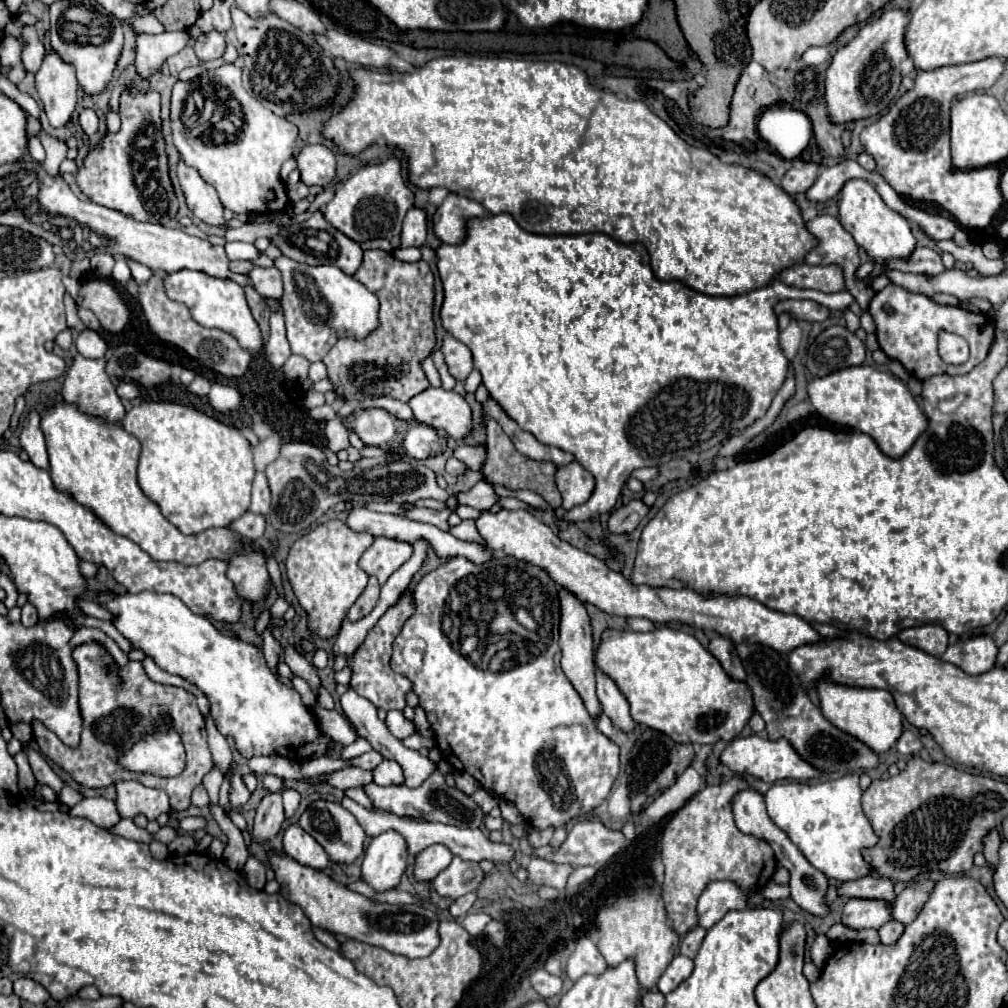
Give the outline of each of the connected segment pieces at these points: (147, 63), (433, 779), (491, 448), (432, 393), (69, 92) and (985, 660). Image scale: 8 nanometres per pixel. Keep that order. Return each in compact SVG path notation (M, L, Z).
M168 31L162 35L136 35L136 69L140 77L150 77L162 69L170 55L176 55L186 47L186 31Z
M440 773L430 775L418 789L408 789L404 785L380 787L376 783L368 783L362 789L366 791L366 795L372 799L372 803L378 809L394 813L394 815L422 817L426 821L440 821L440 823L448 823L448 825L456 825L456 827L478 827L484 819L484 811L480 809L480 805L472 797L462 793L460 789L448 787Z
M488 419L488 425L486 425L486 449L488 449L488 459L482 465L482 475L486 477L486 481L490 481L492 485L496 485L496 483L504 485L512 491L518 491L518 489L536 491L554 509L558 509L562 505L562 495L560 495L556 481L554 481L554 473L558 471L558 467L554 463L548 463L548 461L532 461L532 459L524 457L522 453L518 453L514 449L514 443L510 441L510 437L506 437L502 427L494 419Z
M428 387L408 401L414 419L434 429L444 429L450 437L462 439L470 431L470 407L454 391L442 387Z
M58 53L44 55L42 67L36 73L36 91L42 99L44 113L54 127L66 125L78 101L78 81L74 65L62 61Z
M990 635L972 637L968 641L958 641L946 649L944 661L960 667L968 675L980 675L994 667L998 647Z

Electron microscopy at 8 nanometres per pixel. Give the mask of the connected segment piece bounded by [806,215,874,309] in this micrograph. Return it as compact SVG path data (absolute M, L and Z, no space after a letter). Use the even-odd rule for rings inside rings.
M818 215L816 219L808 221L806 227L820 241L818 247L814 247L806 255L806 263L808 265L838 265L846 277L848 291L856 297L856 303L866 309L874 291L862 289L864 287L862 283L854 283L854 273L860 265L860 255L858 255L860 247L854 241L854 237L832 215Z

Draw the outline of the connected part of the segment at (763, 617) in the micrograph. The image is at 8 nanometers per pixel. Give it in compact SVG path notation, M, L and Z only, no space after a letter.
M502 509L498 513L482 511L476 519L476 527L480 535L486 539L488 547L496 553L514 555L520 561L538 565L548 571L548 575L564 589L570 589L580 601L592 603L610 615L622 617L646 617L654 623L682 623L700 631L712 631L722 637L732 639L734 643L760 643L772 647L778 653L788 653L794 647L804 643L816 643L822 637L812 629L808 621L798 615L780 613L768 609L766 605L744 597L744 595L724 595L724 593L700 593L696 589L668 589L668 587L648 587L634 585L624 579L622 573L616 573L606 567L606 563L586 551L572 547L562 541L548 525L538 521L528 511L508 511Z

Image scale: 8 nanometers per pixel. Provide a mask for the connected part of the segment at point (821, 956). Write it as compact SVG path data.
M820 933L820 935L816 937L816 941L814 941L810 953L812 953L814 965L816 965L818 969L822 969L824 963L826 963L826 959L828 959L828 955L830 955L830 941L828 941L826 933Z

